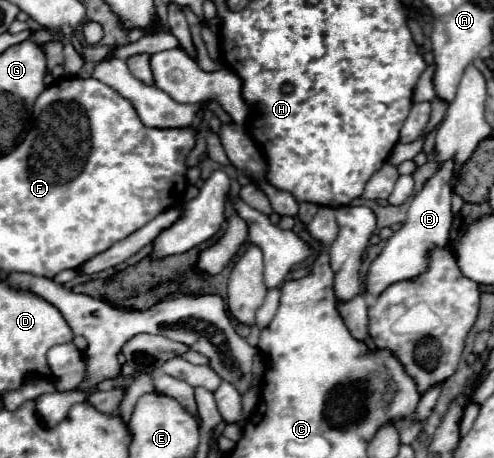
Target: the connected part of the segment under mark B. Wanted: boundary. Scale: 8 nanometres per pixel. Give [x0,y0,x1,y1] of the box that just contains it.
[364,162,452,298]

